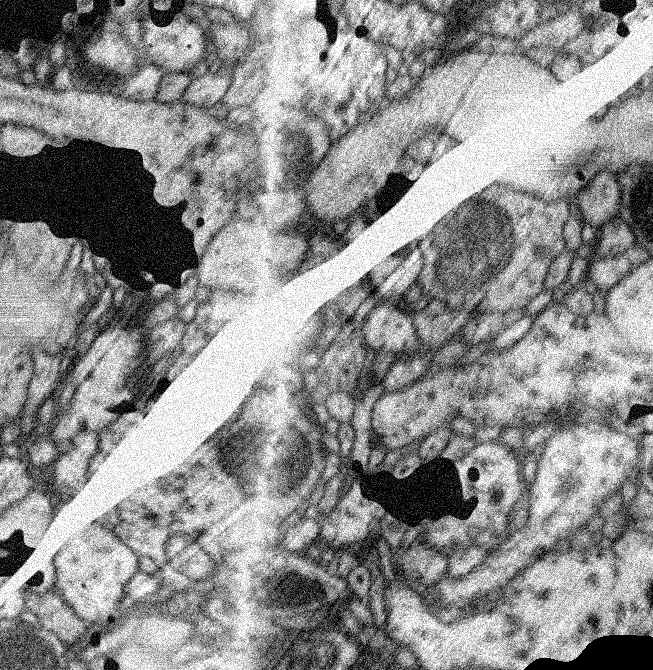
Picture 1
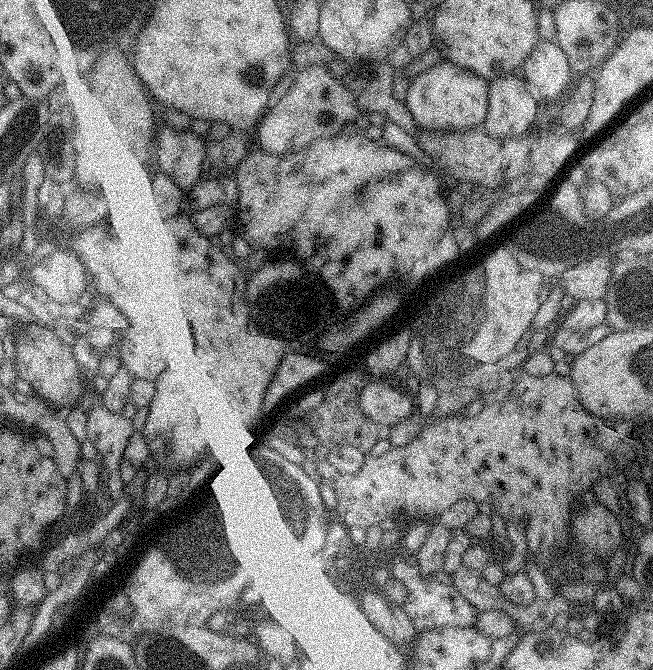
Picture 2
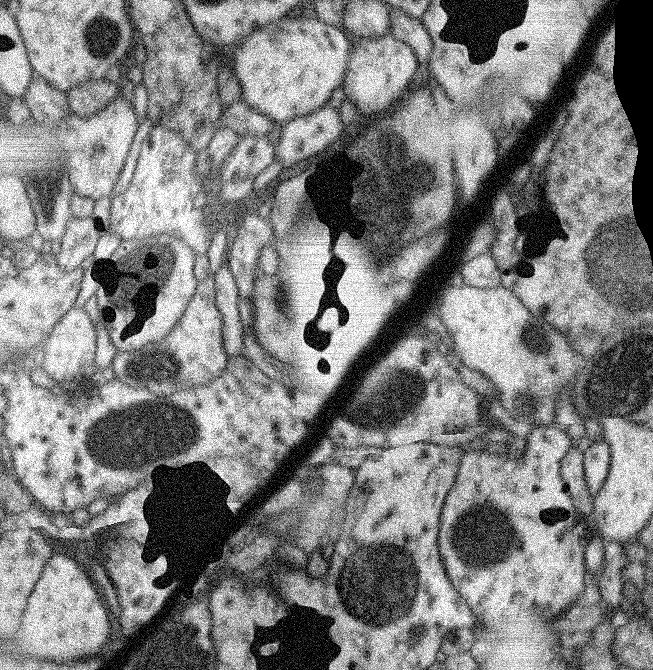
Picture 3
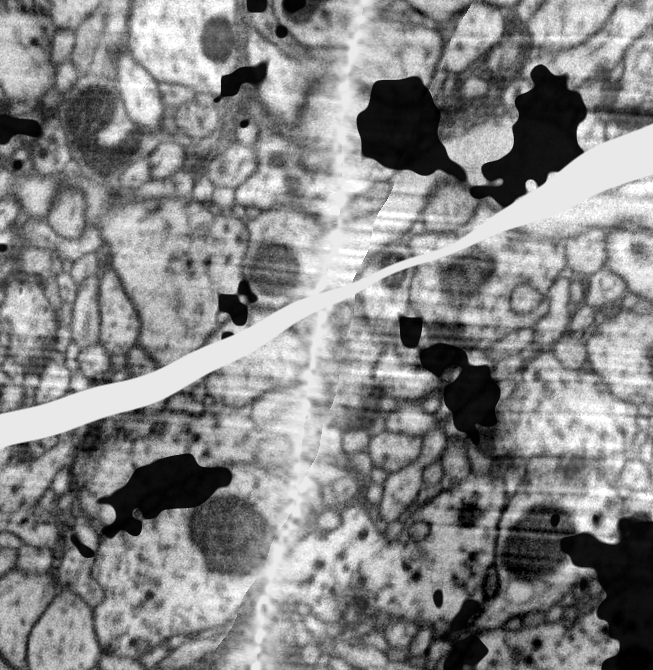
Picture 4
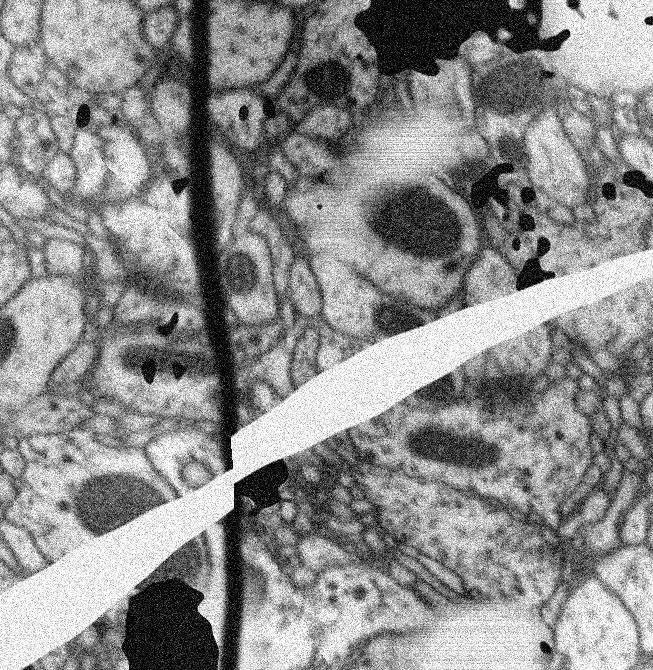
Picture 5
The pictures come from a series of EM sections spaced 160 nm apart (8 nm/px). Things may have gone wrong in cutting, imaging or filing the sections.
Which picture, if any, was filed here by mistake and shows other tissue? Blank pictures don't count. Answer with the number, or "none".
none

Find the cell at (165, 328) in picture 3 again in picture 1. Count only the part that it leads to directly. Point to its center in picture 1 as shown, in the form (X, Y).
(187, 169)

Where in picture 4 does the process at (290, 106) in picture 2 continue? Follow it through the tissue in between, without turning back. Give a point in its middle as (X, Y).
(282, 83)

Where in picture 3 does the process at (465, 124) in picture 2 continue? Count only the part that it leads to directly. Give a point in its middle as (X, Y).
(288, 70)

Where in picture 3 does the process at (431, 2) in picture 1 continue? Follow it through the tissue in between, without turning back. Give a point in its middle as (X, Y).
(379, 74)

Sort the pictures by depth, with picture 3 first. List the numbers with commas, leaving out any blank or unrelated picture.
3, 5, 4, 1, 2

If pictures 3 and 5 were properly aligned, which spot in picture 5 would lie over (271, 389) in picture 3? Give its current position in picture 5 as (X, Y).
(289, 341)

